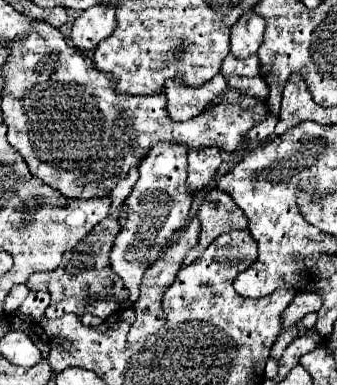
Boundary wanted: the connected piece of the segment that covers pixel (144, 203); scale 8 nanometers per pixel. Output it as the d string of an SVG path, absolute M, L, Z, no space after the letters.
M155 143L147 159L141 161L139 173L141 177L125 201L129 213L121 217L121 231L111 249L111 267L129 291L123 305L139 299L143 271L159 257L159 251L171 243L173 233L187 225L193 203L191 191L187 191L187 147L179 147L179 143Z

